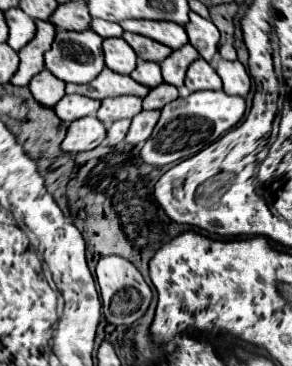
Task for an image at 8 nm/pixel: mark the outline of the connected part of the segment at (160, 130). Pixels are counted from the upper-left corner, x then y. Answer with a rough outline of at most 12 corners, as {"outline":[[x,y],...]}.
{"outline":[[197,91],[161,109],[141,159],[187,159],[243,117],[245,99]]}

